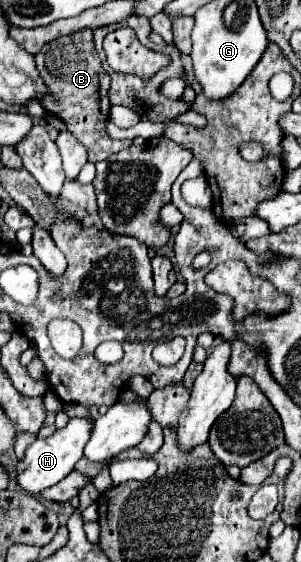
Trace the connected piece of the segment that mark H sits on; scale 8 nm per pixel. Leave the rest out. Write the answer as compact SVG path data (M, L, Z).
M71 417L67 427L57 429L51 437L47 439L35 439L27 451L25 451L25 459L19 463L17 467L17 481L19 485L29 491L29 493L41 493L43 489L59 483L65 475L69 475L75 467L75 463L81 459L83 447L91 437L95 419L91 417Z

